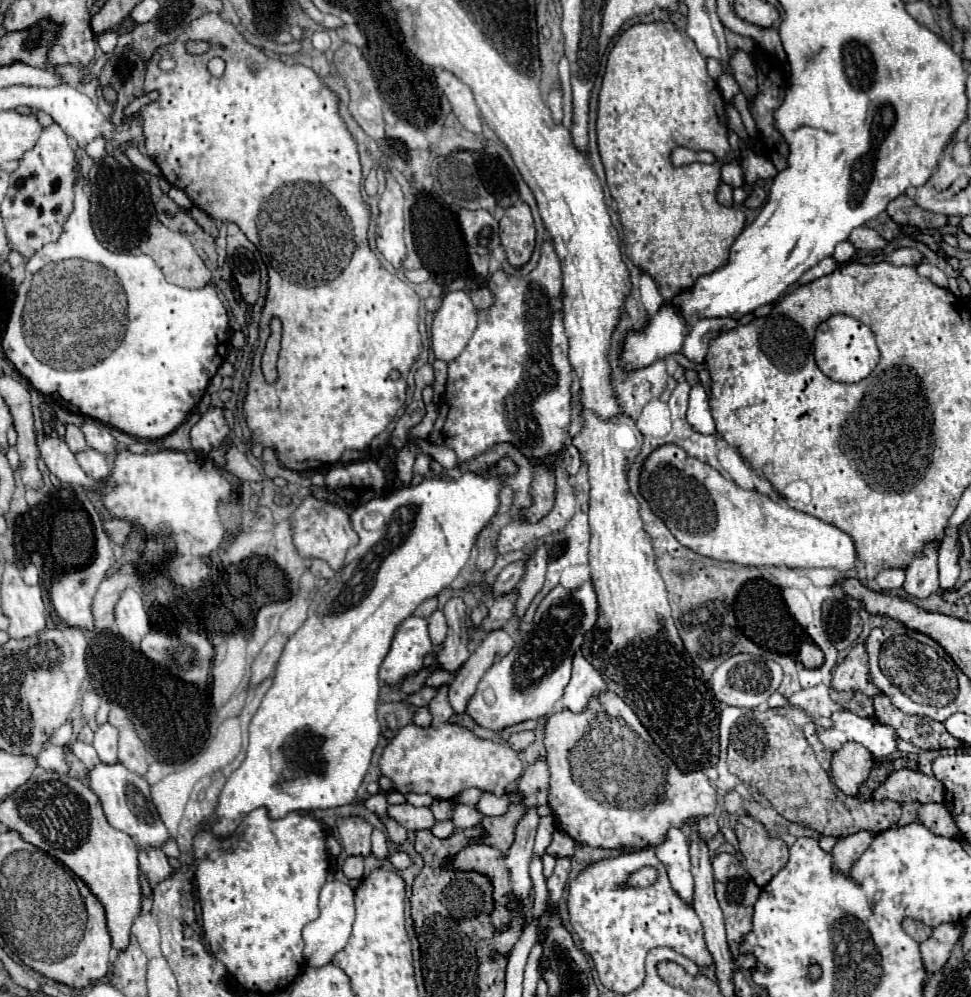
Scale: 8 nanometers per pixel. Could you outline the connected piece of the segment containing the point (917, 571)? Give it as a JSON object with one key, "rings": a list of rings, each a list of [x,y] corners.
{"rings":[[[942,539],[926,541],[924,547],[914,555],[906,569],[904,589],[916,597],[928,597],[938,591],[938,551]]]}

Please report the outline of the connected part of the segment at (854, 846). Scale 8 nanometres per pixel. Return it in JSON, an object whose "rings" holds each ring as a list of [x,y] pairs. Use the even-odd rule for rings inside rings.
{"rings":[[[860,831],[860,833],[854,833],[850,837],[838,839],[838,843],[832,849],[834,871],[838,871],[842,875],[848,875],[848,871],[858,861],[858,857],[868,849],[872,839],[874,839],[874,835],[868,833],[868,831]]]}

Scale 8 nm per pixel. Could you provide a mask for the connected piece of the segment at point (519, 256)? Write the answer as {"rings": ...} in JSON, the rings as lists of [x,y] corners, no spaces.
{"rings":[[[516,203],[506,209],[500,219],[500,239],[512,267],[520,269],[530,261],[536,245],[536,229],[526,203]]]}

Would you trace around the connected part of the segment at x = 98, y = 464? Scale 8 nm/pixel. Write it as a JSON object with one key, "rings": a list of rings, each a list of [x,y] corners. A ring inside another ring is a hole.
{"rings":[[[86,449],[86,451],[78,451],[76,453],[76,461],[80,463],[80,467],[94,479],[102,479],[110,473],[110,467],[106,463],[106,457],[94,449]]]}

